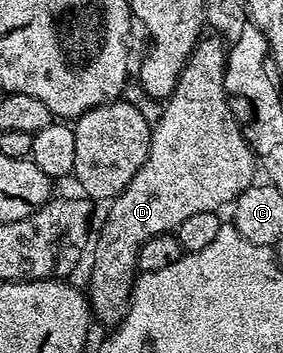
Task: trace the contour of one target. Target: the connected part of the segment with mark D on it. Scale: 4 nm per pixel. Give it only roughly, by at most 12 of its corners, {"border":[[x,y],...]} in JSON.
{"border":[[203,36],[109,202],[90,312],[126,318],[144,243],[255,184],[226,92]]}

